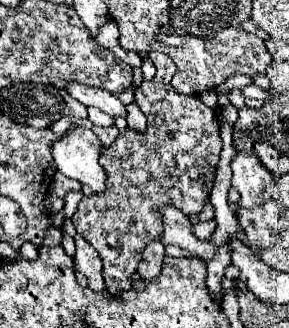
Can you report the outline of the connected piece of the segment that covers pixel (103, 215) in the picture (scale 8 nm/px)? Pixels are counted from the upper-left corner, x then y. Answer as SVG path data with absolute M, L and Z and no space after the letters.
M151 52L152 60L158 73L152 81L142 81L136 89L136 103L140 111L146 115L146 129L144 133L126 127L120 131L116 141L110 147L102 147L100 151L100 165L106 173L106 191L94 193L90 197L82 197L78 209L72 217L72 223L80 235L98 251L102 259L102 275L106 281L108 293L118 299L120 293L132 287L132 273L136 271L142 251L150 241L160 239L160 215L158 209L168 205L178 207L184 215L198 215L204 205L210 201L210 191L216 177L216 167L220 161L222 139L220 139L220 125L216 113L206 107L196 95L180 95L170 85L172 75L176 73L176 65L168 55L161 52Z

